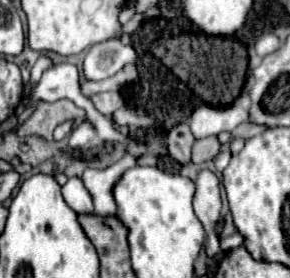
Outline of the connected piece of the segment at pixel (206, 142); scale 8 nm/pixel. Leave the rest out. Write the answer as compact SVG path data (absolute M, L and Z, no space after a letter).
M209 137L209 139L199 139L193 147L193 155L191 155L191 161L193 163L203 163L203 161L211 161L217 153L219 153L219 141L217 137Z

